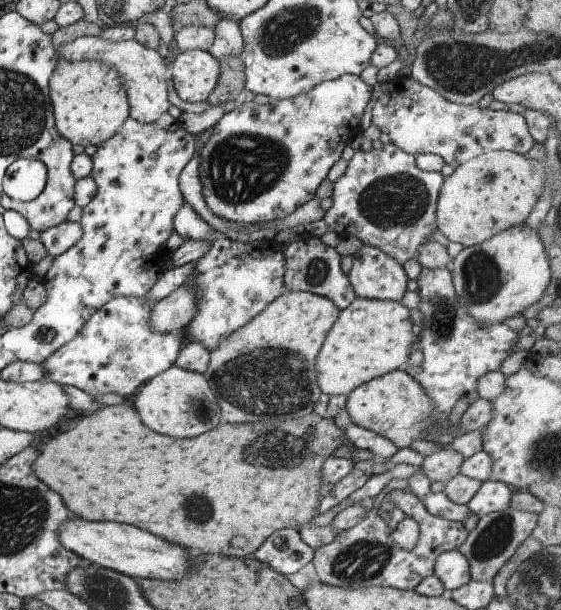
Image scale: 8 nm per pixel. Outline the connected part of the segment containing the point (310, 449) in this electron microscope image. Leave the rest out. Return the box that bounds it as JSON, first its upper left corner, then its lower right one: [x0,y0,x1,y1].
[32,401,350,558]

